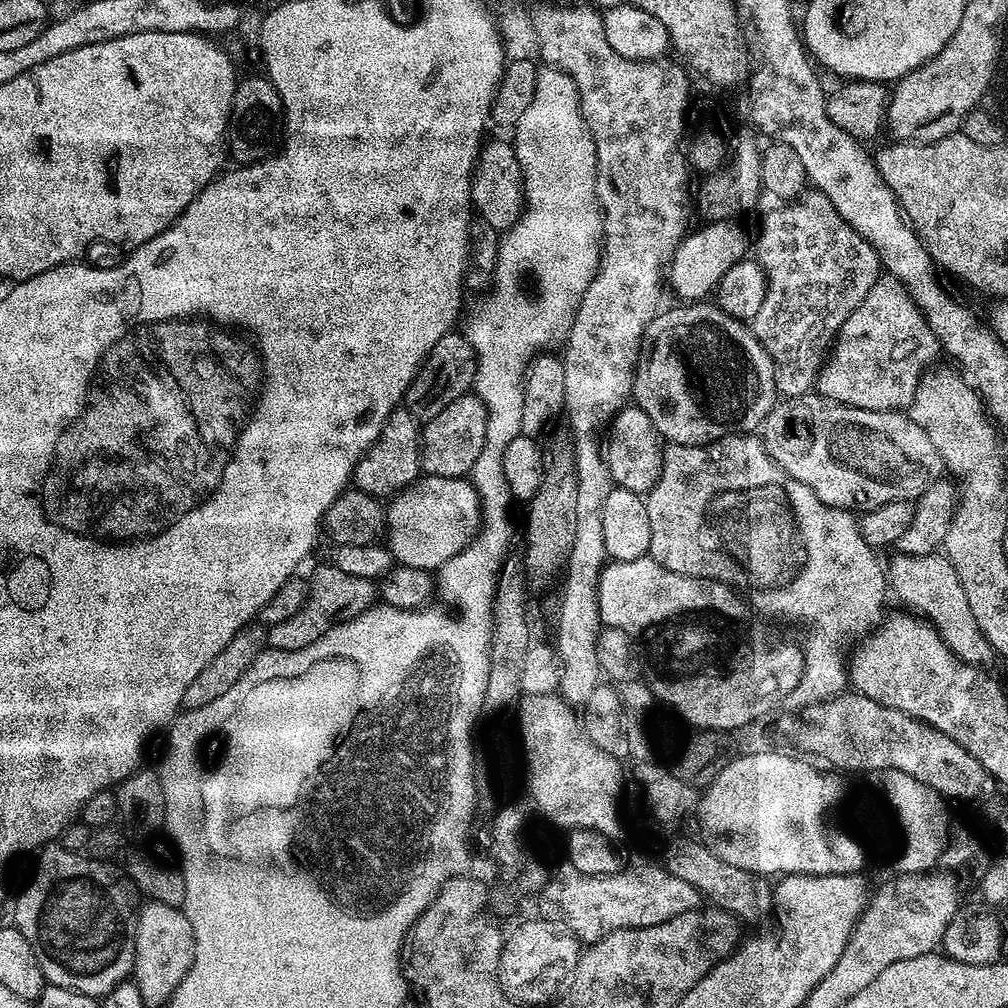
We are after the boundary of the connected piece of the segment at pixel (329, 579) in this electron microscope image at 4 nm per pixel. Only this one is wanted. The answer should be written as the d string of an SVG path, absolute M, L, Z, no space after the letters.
M327 562L321 564L321 568L308 580L308 600L302 606L302 610L298 610L294 618L286 618L286 622L278 622L267 629L268 648L287 652L302 650L326 635L333 624L351 620L353 616L361 616L367 608L373 607L378 596L378 588L373 581L354 578L354 574L346 574L346 570L338 570Z

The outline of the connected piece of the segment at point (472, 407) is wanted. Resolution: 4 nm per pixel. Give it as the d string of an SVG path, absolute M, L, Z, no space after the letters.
M475 394L459 396L442 410L442 414L434 414L423 425L420 433L420 467L427 475L441 476L442 478L464 478L471 473L474 462L482 450L486 440L486 422L488 421L488 408Z

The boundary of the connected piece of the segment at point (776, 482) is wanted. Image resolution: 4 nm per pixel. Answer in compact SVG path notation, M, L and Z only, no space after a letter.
M724 434L721 440L716 440L711 444L711 442L705 442L702 444L668 444L667 447L663 449L664 461L662 462L662 470L660 471L660 477L658 482L646 493L646 503L648 506L648 514L650 516L650 550L648 555L652 557L653 560L657 560L662 566L666 566L666 570L674 570L674 574L686 574L687 576L699 576L705 580L723 580L734 588L738 589L746 597L747 603L751 605L755 611L763 614L765 617L768 616L785 616L788 620L797 620L800 624L809 624L810 627L816 631L816 636L812 636L808 640L808 644L803 645L804 649L804 673L800 679L801 685L806 689L809 688L813 692L813 697L816 698L831 698L847 689L850 684L850 677L848 675L848 670L846 667L846 656L844 660L844 643L851 638L855 632L860 632L876 615L879 614L880 610L884 606L884 584L886 588L886 568L883 564L880 565L880 560L878 557L877 549L872 548L866 542L866 538L862 538L860 533L860 525L858 523L857 517L853 515L849 509L846 508L835 508L830 506L826 502L822 502L822 498L818 498L818 494L814 494L814 490L810 490L810 486L802 486L802 482L798 482L794 478L790 478L783 472L781 468L775 464L771 458L768 456L767 450L764 448L761 437L756 434Z

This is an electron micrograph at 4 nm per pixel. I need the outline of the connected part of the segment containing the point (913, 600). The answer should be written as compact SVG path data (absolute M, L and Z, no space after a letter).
M943 554L930 556L896 555L892 566L888 568L888 578L900 599L914 607L940 633L949 649L960 660L973 666L980 666L984 655L989 655L988 640L982 634L978 622L974 622L974 614L970 610L970 602L966 598L966 590L962 590L962 582L958 582L958 574L954 566Z

